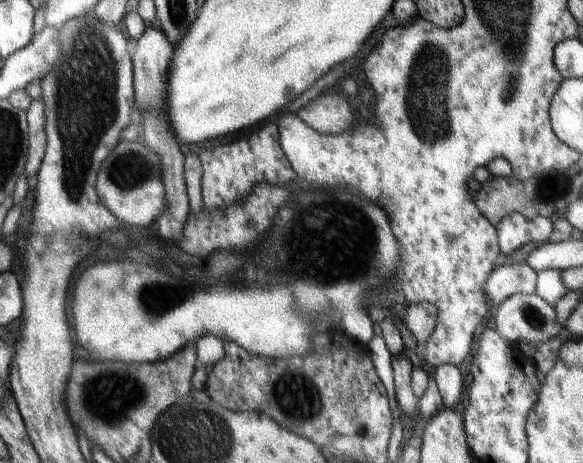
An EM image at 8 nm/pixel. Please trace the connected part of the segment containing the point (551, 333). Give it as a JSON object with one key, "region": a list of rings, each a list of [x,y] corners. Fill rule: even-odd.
{"region":[[[513,295],[504,300],[494,311],[496,331],[510,344],[534,342],[541,344],[558,337],[564,326],[557,320],[556,310],[539,295]]]}

